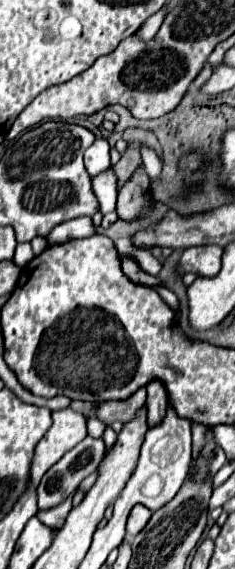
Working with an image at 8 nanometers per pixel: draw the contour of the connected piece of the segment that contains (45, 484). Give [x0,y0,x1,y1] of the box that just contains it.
[38,436,104,510]

